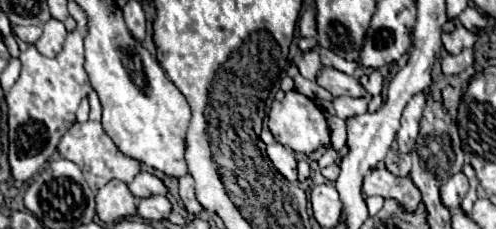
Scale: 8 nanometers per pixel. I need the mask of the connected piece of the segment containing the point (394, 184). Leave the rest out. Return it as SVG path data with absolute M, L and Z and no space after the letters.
M373 169L363 179L363 193L381 195L383 199L395 199L407 213L415 211L421 203L421 193L411 179L401 179L391 175L387 169Z

